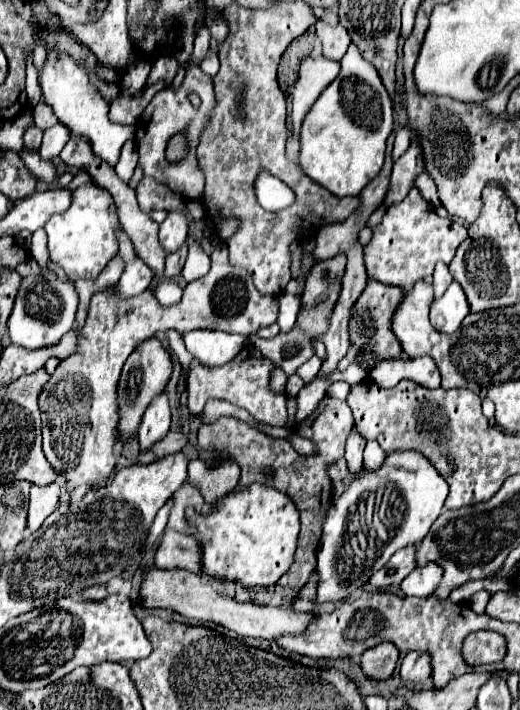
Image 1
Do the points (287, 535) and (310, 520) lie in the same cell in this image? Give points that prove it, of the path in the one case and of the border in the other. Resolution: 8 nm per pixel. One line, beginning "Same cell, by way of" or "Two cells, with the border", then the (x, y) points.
Two cells, with the border (282, 575), (287, 573), (287, 570), (294, 562), (294, 553), (300, 532), (300, 514), (291, 498), (286, 494), (280, 493)

